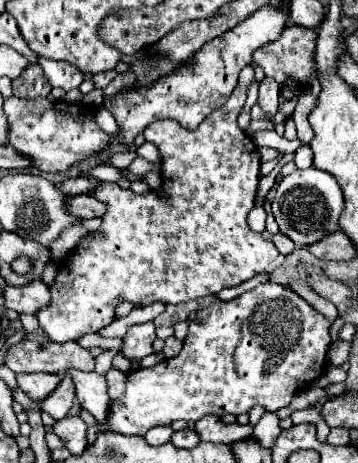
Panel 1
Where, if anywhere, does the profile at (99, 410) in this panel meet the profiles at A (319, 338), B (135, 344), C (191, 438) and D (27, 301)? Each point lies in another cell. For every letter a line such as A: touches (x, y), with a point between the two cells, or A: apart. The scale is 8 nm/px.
A: touches (107, 412)
B: apart
C: apart
D: apart

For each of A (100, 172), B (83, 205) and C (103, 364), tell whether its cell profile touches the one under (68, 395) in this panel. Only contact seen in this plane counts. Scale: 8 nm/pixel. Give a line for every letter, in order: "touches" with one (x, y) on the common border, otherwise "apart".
A: apart
B: apart
C: apart

